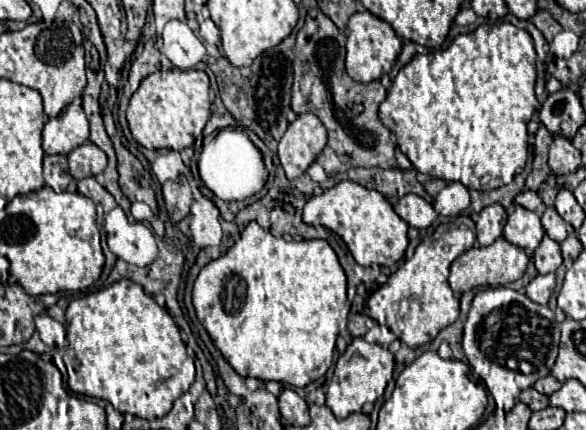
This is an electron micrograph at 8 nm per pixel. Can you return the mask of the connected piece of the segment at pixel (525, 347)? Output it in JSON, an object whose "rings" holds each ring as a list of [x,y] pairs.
{"rings":[[[509,287],[485,289],[475,295],[465,321],[463,351],[473,371],[485,381],[493,395],[497,411],[509,413],[521,391],[551,373],[557,347],[559,323],[549,307],[533,303],[525,293]]]}

